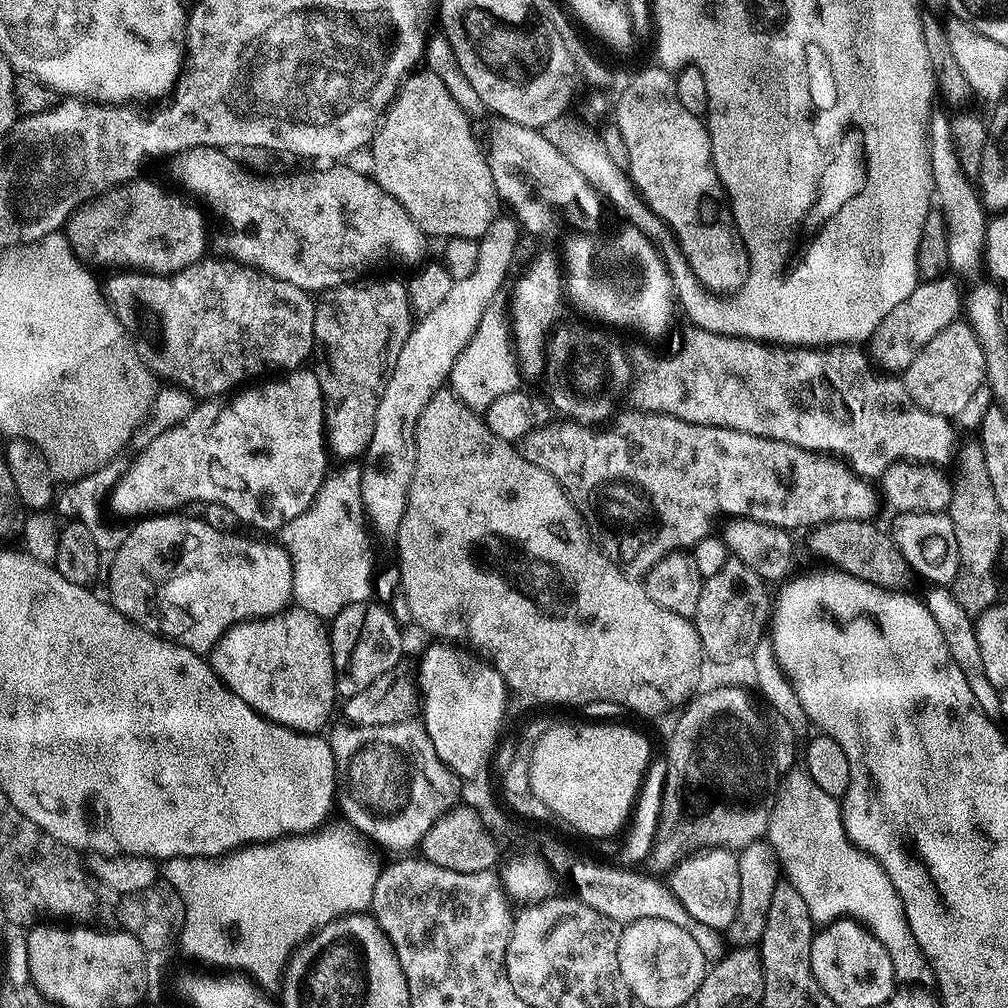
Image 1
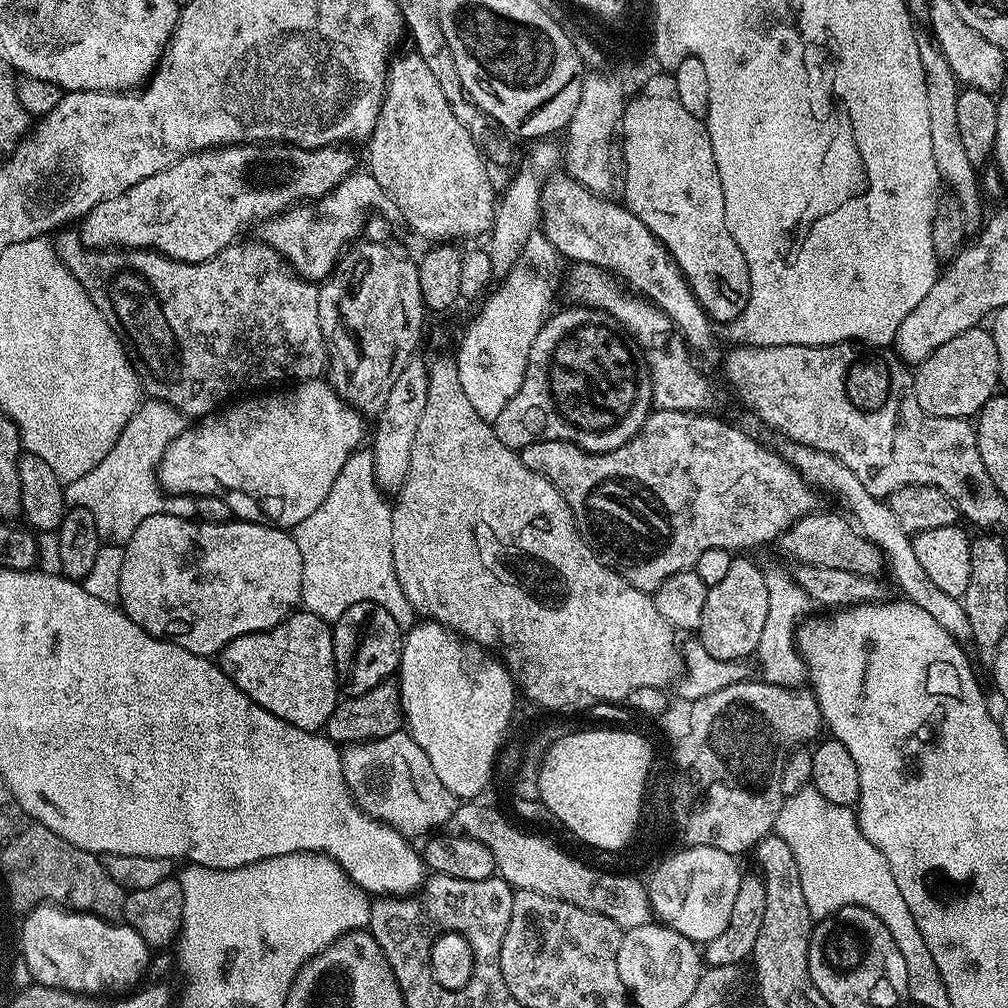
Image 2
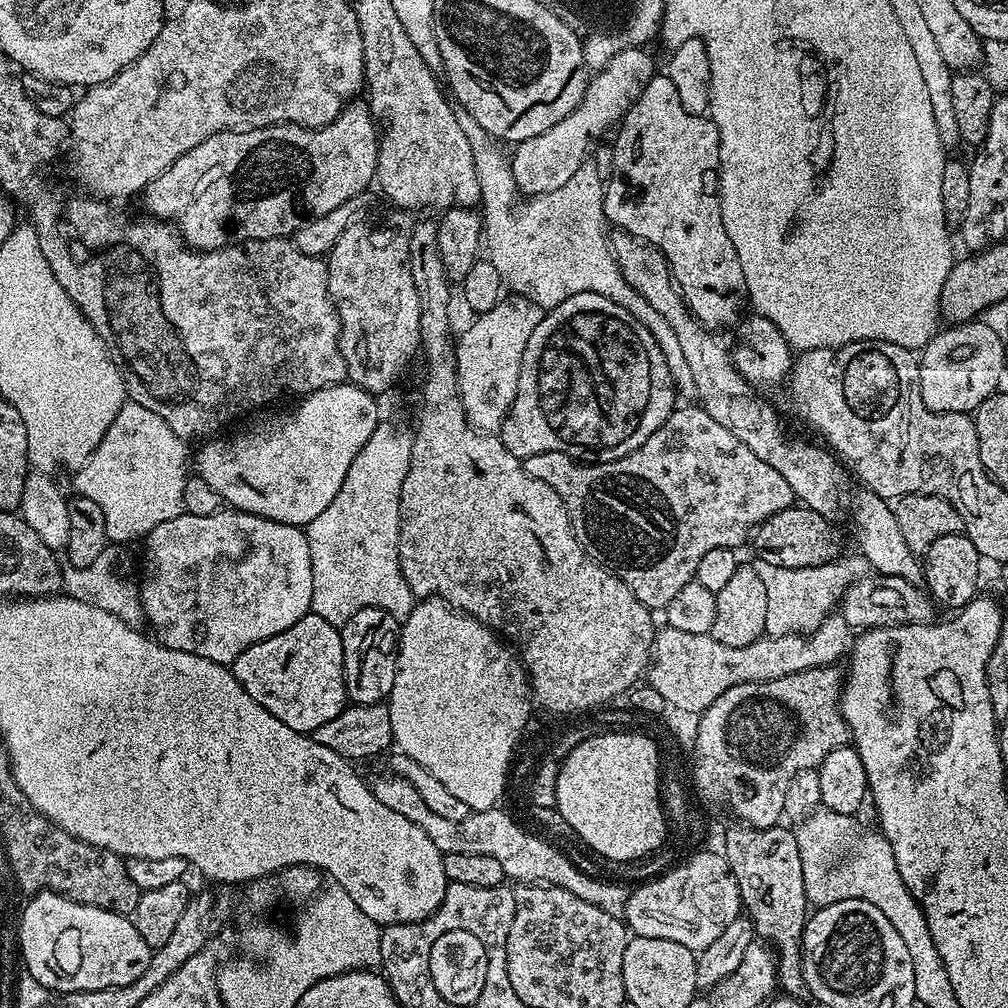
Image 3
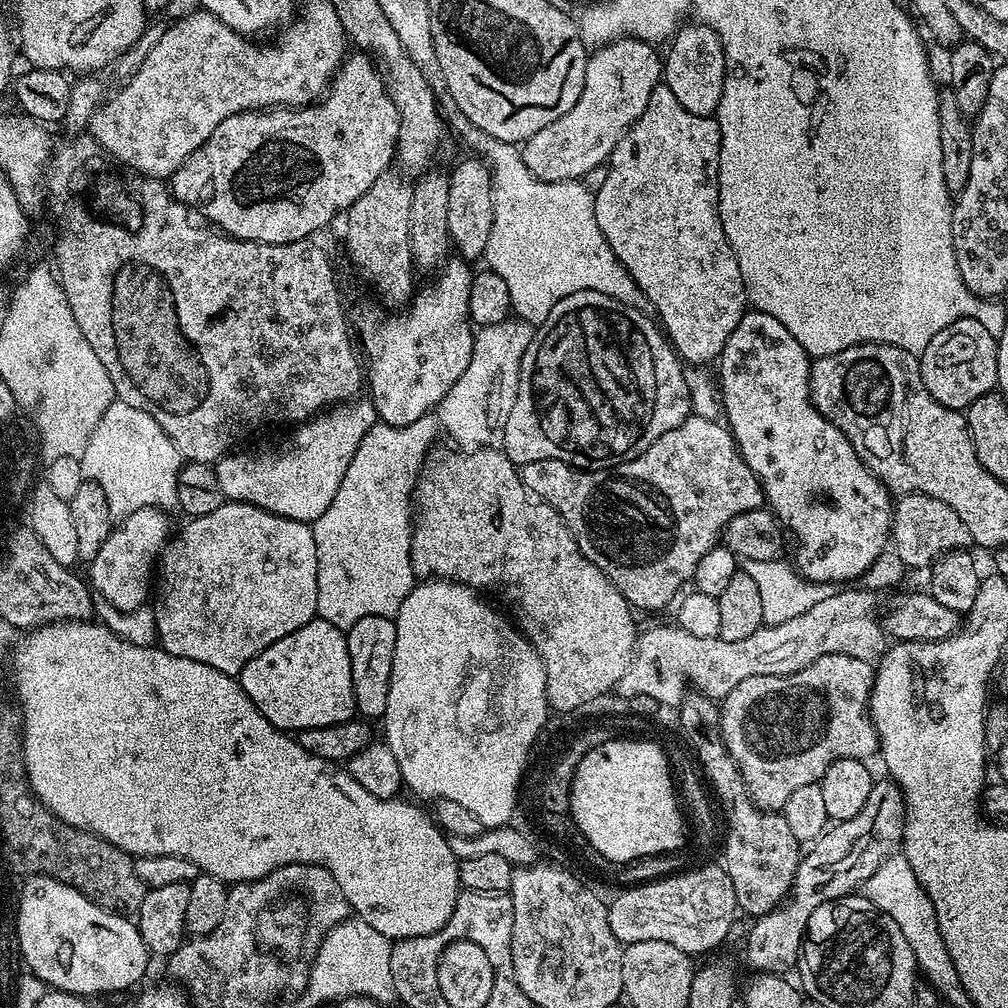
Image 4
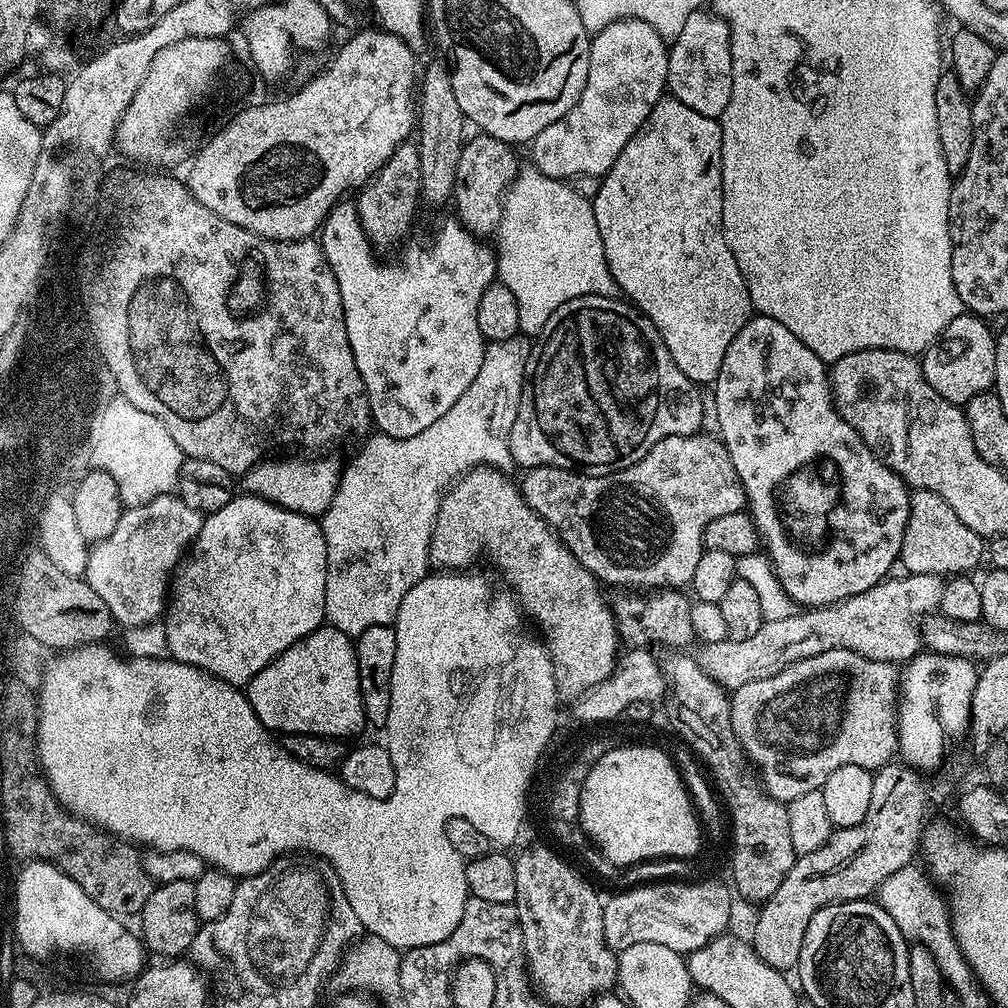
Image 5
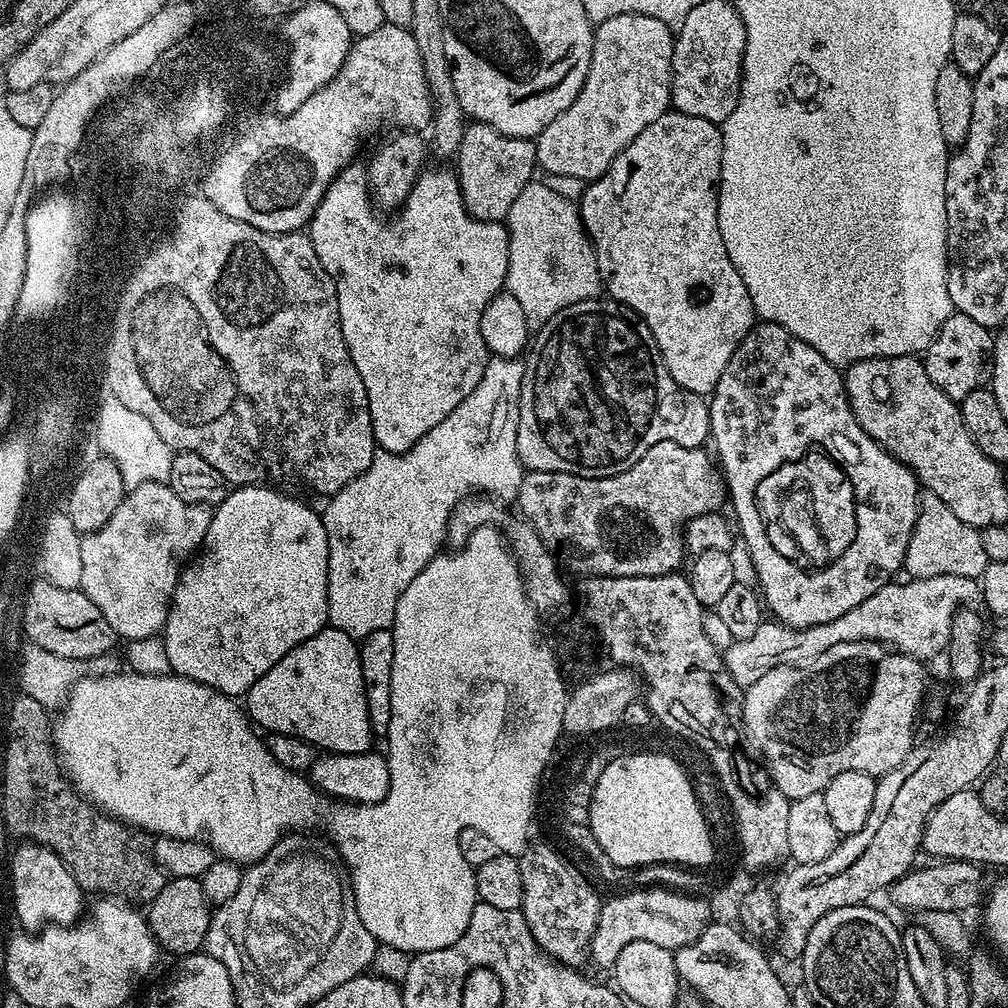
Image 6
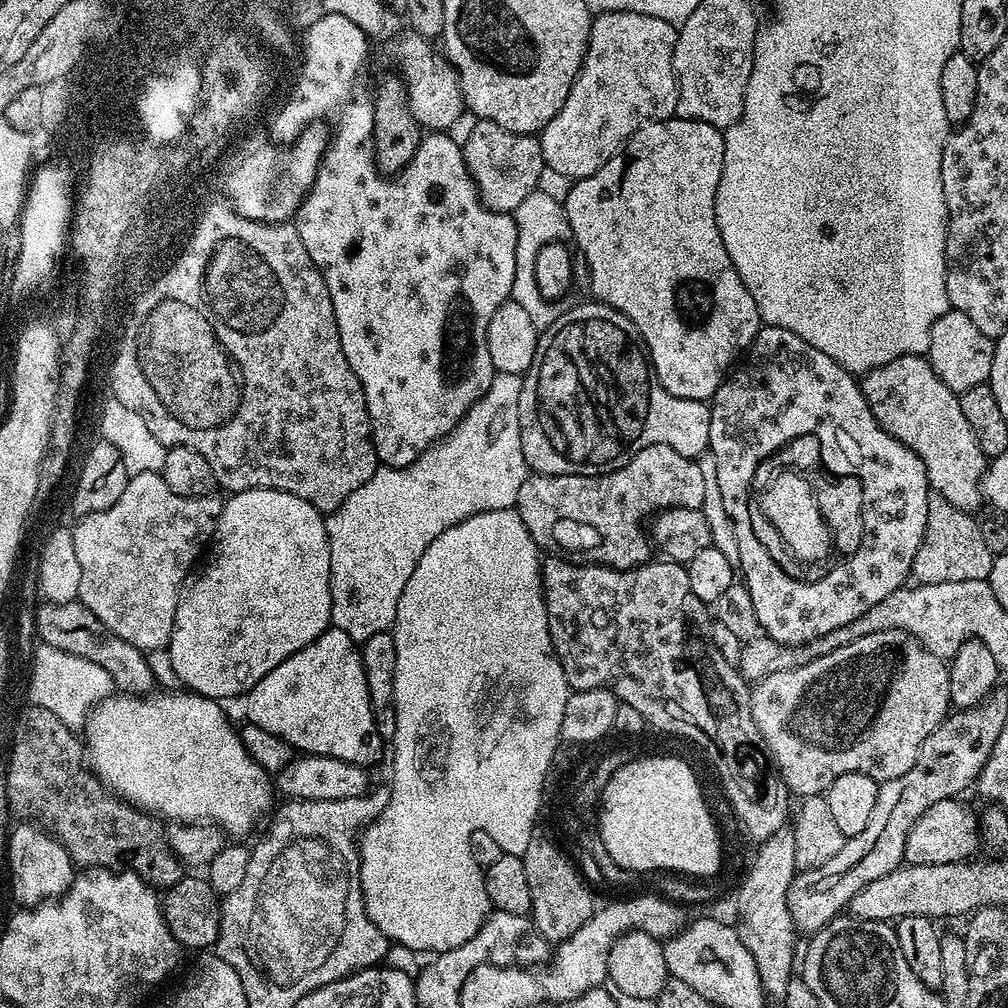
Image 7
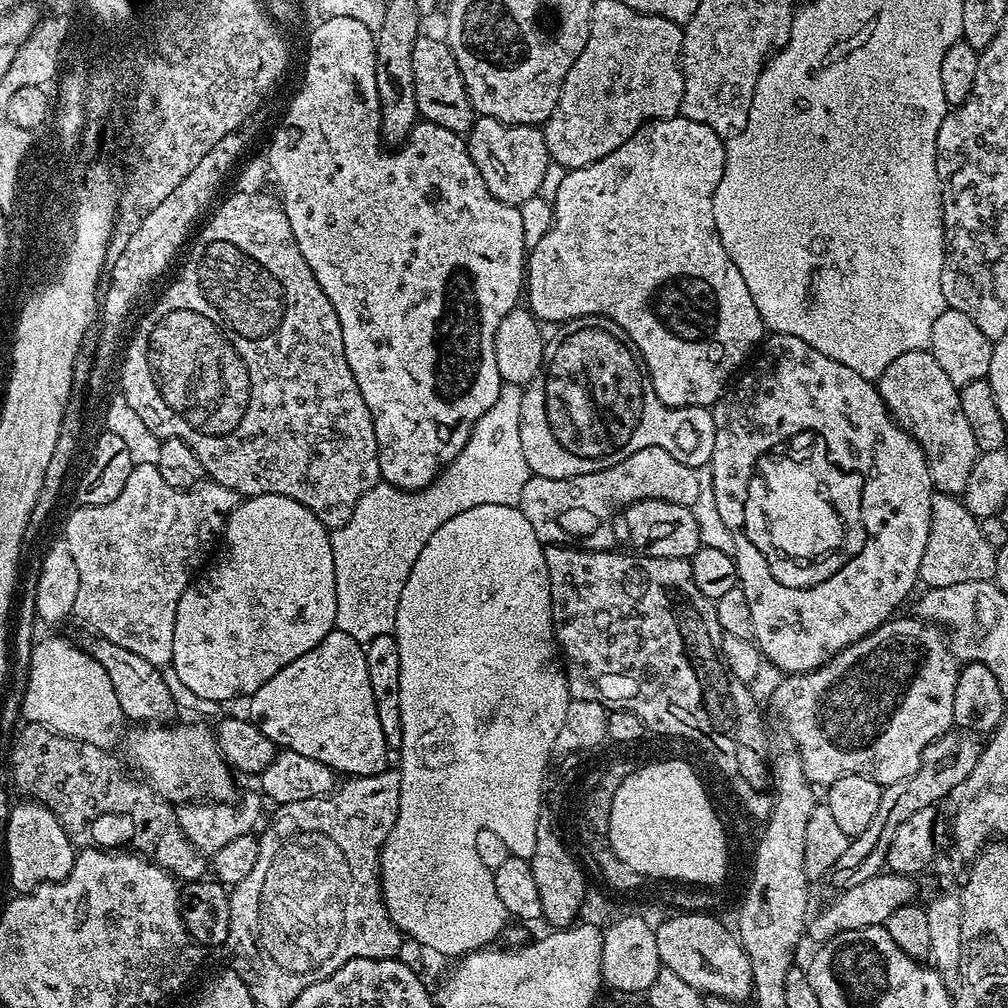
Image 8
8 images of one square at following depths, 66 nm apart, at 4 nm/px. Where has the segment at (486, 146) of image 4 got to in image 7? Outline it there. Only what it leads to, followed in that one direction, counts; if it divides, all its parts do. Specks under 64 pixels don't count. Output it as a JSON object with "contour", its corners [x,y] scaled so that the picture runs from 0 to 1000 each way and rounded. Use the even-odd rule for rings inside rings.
{"contour":[[[536,189],[528,190],[510,211],[512,227],[514,228],[514,243],[511,248],[510,284],[507,285],[507,297],[521,307],[533,327],[544,325],[548,318],[547,301],[541,298],[534,288],[532,274],[533,254],[542,243],[553,241],[564,233],[563,217],[561,216],[559,201],[549,198]]]}

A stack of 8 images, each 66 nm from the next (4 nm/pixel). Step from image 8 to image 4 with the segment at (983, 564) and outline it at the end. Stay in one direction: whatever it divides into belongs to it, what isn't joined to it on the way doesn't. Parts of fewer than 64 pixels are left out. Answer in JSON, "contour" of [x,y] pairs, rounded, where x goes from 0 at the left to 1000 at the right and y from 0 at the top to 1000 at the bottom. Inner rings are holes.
{"contour":[[[903,488],[894,491],[888,497],[883,536],[901,565],[907,563],[921,565],[938,549],[959,545],[964,540],[964,531],[962,526],[958,526],[958,518],[954,518],[954,514],[950,514],[950,510],[946,510],[946,506],[938,502],[938,498],[931,498],[931,494],[923,494],[914,488]]]}

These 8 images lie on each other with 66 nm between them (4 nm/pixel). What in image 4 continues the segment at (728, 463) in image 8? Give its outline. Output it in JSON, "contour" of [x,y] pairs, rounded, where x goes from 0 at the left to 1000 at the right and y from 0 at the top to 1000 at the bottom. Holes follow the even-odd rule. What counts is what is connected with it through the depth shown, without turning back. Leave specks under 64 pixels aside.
{"contour":[[[742,308],[739,309],[738,314],[732,319],[732,323],[728,323],[728,331],[724,331],[724,335],[720,335],[720,343],[716,343],[712,354],[713,361],[715,383],[712,389],[716,394],[717,412],[719,414],[722,412],[722,417],[720,416],[721,424],[730,437],[730,441],[739,458],[743,460],[744,466],[753,476],[761,503],[768,509],[771,517],[782,516],[783,522],[790,527],[790,532],[794,535],[794,545],[790,548],[790,556],[788,555],[793,569],[801,576],[822,580],[823,575],[839,575],[851,568],[851,570],[859,568],[882,543],[887,509],[887,492],[883,485],[860,464],[854,456],[853,450],[847,446],[847,442],[839,435],[839,431],[835,431],[833,424],[825,420],[820,413],[815,412],[806,402],[806,384],[804,383],[806,357],[801,347],[794,342],[792,335],[788,335],[788,331],[784,331],[784,327],[780,327],[780,323],[776,323],[776,319],[772,319],[772,315],[764,315],[764,312],[759,310]]]}

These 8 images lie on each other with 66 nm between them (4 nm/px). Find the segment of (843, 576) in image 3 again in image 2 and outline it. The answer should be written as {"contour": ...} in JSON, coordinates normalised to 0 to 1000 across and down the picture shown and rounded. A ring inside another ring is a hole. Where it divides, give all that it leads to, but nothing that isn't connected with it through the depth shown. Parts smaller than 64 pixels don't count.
{"contour":[[[761,563],[759,564],[758,576],[761,581],[761,607],[749,646],[750,654],[752,653],[757,662],[754,671],[755,674],[762,679],[772,680],[774,682],[792,683],[799,678],[800,667],[798,657],[789,642],[790,620],[788,621],[788,617],[794,614],[796,609],[801,605],[802,599],[804,600],[804,592],[799,582],[794,579],[793,576],[790,576],[783,568],[780,570],[770,563]]]}

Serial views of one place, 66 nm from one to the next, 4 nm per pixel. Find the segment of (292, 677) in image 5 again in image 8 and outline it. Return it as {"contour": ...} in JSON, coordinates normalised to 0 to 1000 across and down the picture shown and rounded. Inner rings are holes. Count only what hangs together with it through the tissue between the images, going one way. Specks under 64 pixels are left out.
{"contour":[[[332,625],[323,629],[323,633],[319,633],[319,637],[315,637],[315,641],[312,641],[312,645],[300,649],[300,653],[290,653],[288,661],[280,661],[280,665],[276,665],[276,669],[272,669],[272,673],[268,673],[268,677],[260,677],[260,681],[256,681],[256,685],[245,691],[245,713],[249,714],[252,720],[256,720],[256,724],[260,724],[260,728],[264,728],[264,732],[268,732],[268,736],[272,736],[275,743],[300,748],[300,752],[312,752],[312,756],[319,756],[319,760],[327,760],[329,765],[334,768],[342,766],[340,768],[342,771],[370,770],[376,766],[386,765],[385,749],[387,749],[387,743],[379,728],[379,720],[375,717],[375,704],[371,696],[371,685],[367,681],[367,665],[363,665],[361,645],[362,640],[357,639],[351,633],[347,633],[347,629]]]}

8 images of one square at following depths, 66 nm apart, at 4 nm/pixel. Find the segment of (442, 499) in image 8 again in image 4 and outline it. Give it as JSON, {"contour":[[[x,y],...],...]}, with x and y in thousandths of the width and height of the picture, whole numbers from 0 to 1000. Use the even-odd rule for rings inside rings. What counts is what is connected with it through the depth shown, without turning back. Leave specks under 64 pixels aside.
{"contour":[[[505,315],[490,323],[476,325],[468,335],[466,359],[448,384],[444,394],[432,406],[431,414],[449,437],[460,446],[482,444],[499,438],[502,415],[510,407],[514,395],[514,379],[518,355],[530,332],[529,322],[515,315]],[[428,412],[420,413],[415,419],[409,419],[407,423],[398,425],[374,419],[361,432],[355,446],[351,446],[351,454],[347,462],[343,462],[339,482],[335,482],[335,490],[331,490],[331,498],[323,502],[323,510],[309,517],[312,542],[315,546],[313,606],[316,614],[344,625],[359,613],[368,611],[389,613],[409,587],[415,572],[405,552],[405,548],[409,545],[411,523],[411,516],[407,511],[407,493],[413,483],[417,465],[426,451],[425,443],[429,440],[429,432],[433,429],[433,421],[429,416]]]}

